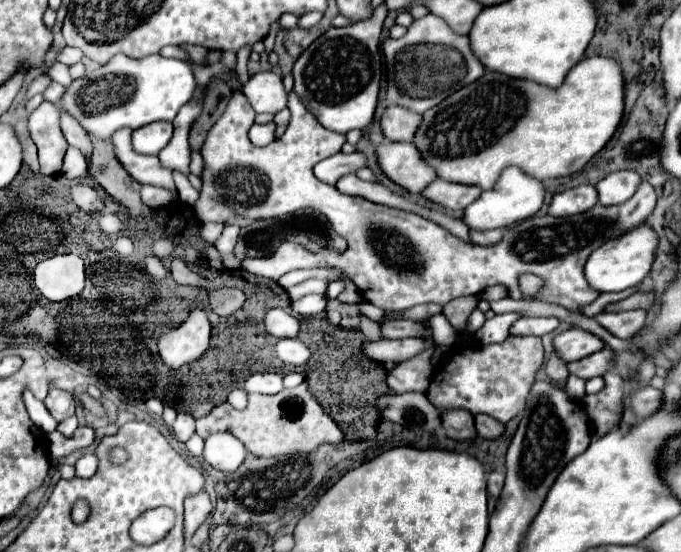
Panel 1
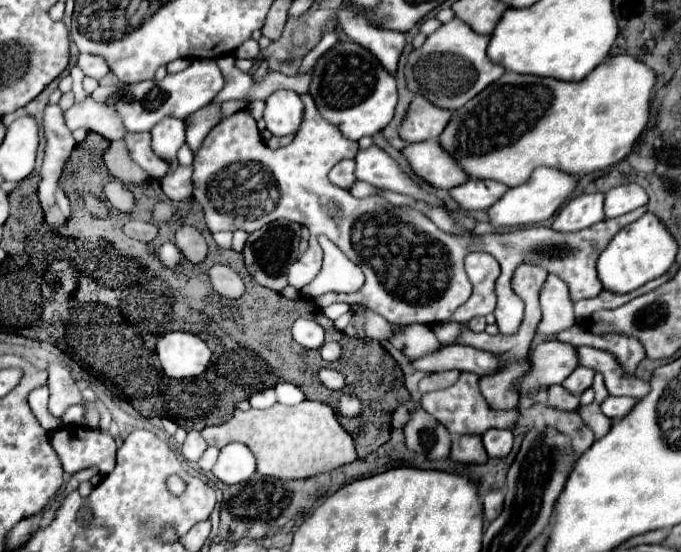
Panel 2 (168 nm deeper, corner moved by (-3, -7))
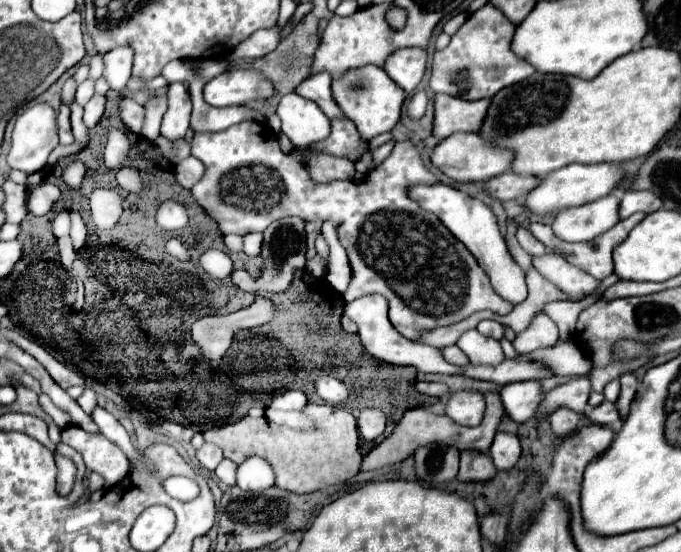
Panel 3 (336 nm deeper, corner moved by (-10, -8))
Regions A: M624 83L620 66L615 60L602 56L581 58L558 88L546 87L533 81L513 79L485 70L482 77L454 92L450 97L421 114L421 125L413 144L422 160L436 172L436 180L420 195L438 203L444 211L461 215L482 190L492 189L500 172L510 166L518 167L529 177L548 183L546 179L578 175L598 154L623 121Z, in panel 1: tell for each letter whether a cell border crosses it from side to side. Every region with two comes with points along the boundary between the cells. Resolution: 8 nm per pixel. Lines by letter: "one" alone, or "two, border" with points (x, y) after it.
A: two, border (436, 178), (453, 183), (476, 185), (483, 189)

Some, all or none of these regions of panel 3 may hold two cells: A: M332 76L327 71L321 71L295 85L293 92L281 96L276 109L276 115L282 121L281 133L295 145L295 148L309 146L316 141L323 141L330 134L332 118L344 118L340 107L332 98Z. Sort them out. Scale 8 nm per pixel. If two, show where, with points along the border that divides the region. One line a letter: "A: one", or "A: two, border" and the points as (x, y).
A: two, border (293, 92), (295, 91), (301, 96), (311, 99), (331, 119)

